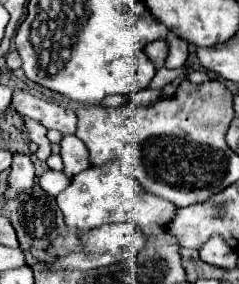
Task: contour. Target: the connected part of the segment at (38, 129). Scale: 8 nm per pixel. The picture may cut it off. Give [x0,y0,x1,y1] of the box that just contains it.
[22,116,50,160]

